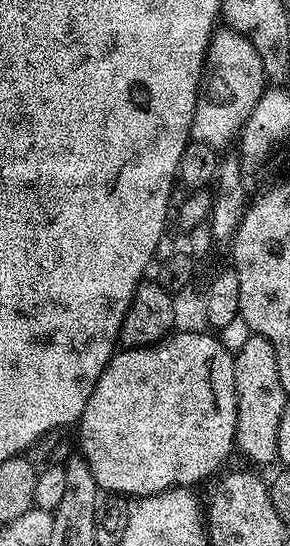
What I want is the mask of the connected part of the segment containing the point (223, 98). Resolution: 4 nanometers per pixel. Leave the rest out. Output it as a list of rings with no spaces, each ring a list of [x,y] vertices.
[[[230,28],[216,29],[205,63],[205,81],[201,86],[195,119],[191,125],[192,139],[216,152],[227,150],[236,141],[244,123],[247,122],[247,117],[262,103],[259,101],[263,98],[263,82],[265,83],[265,75],[261,56],[250,40],[241,32]]]

